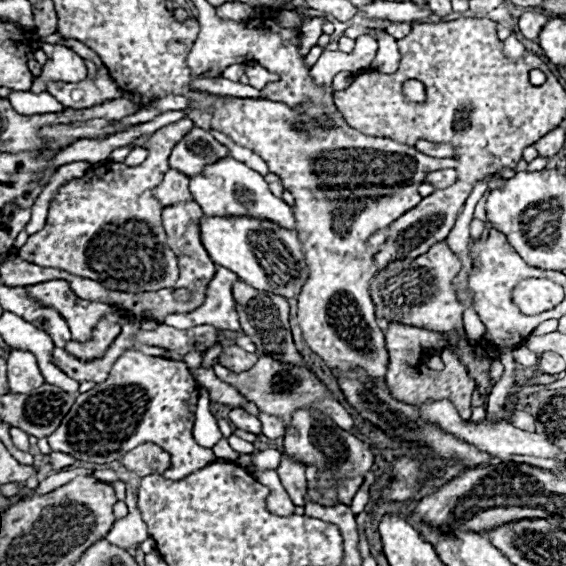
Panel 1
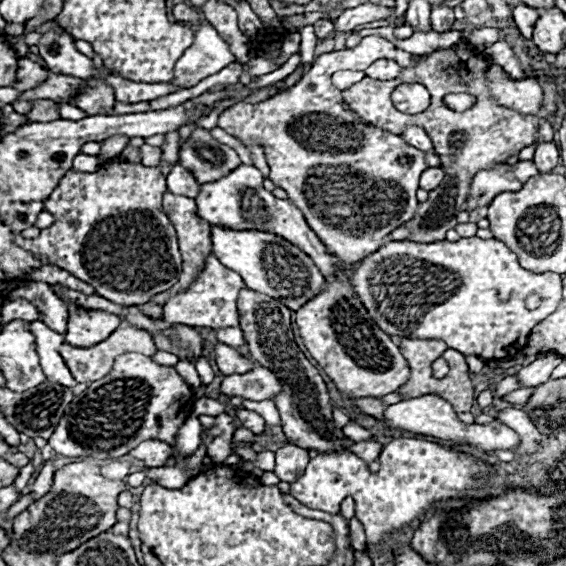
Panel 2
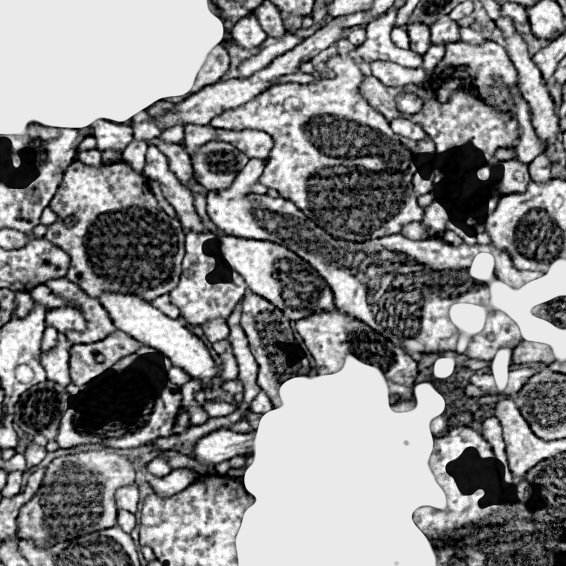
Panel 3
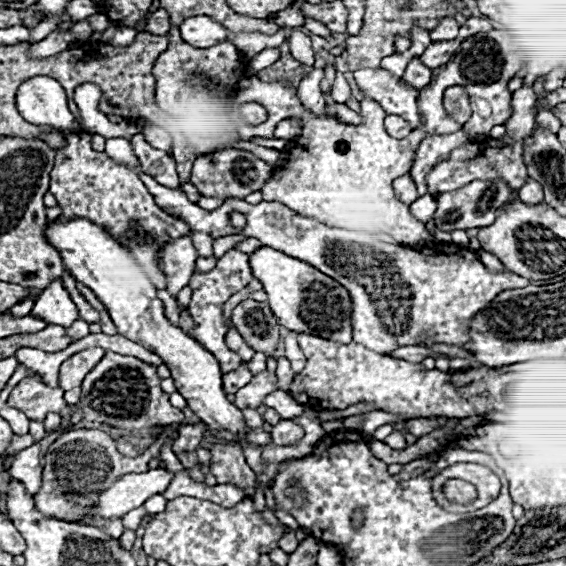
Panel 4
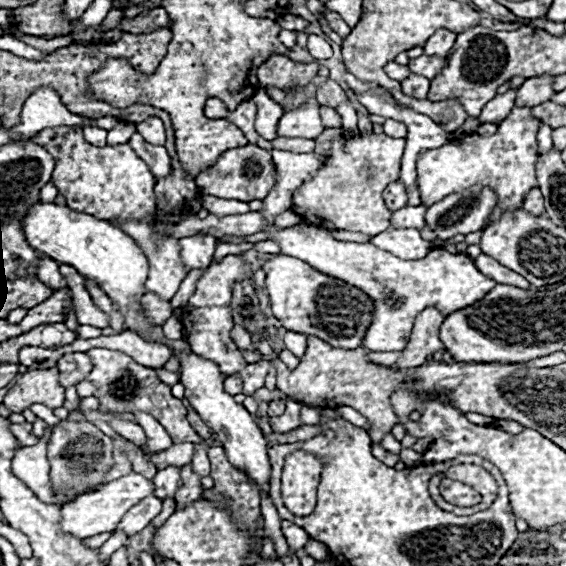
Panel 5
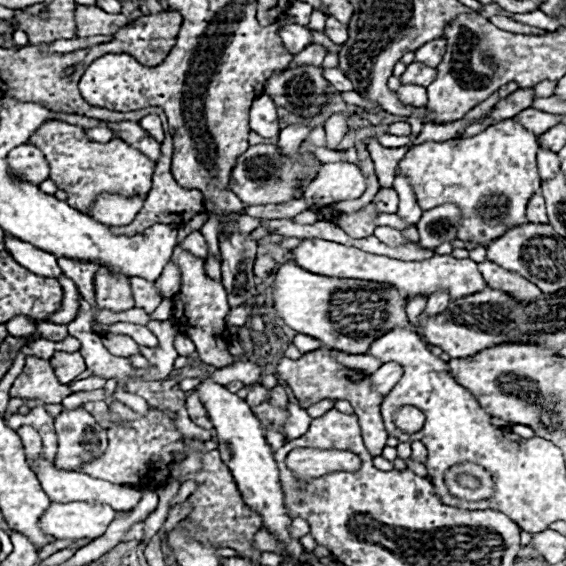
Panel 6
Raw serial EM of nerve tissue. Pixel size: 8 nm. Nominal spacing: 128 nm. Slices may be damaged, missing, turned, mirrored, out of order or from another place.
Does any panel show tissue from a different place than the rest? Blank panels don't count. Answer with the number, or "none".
none

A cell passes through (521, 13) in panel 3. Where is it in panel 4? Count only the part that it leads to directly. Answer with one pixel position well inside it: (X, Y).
(495, 8)

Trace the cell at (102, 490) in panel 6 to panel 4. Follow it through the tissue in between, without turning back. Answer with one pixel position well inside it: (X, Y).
(26, 467)

